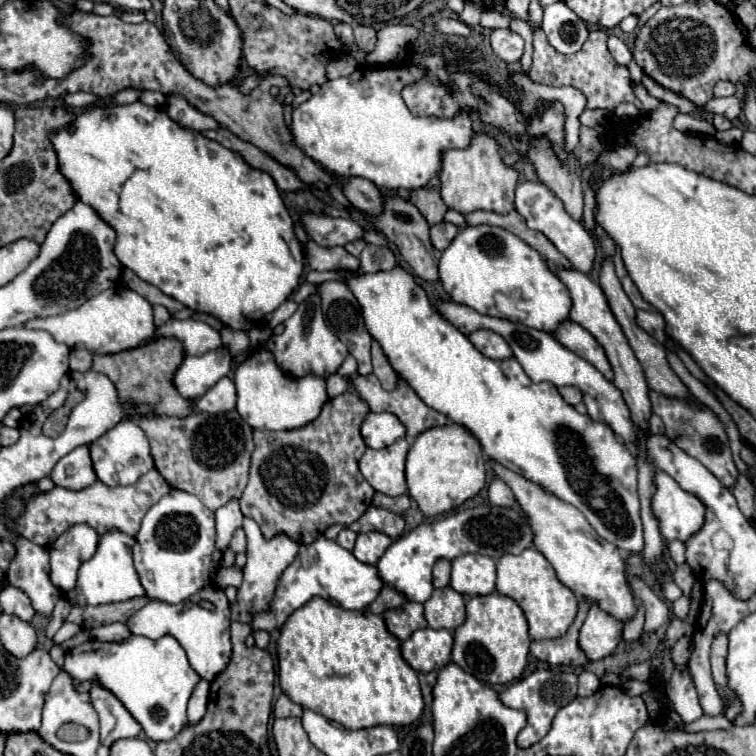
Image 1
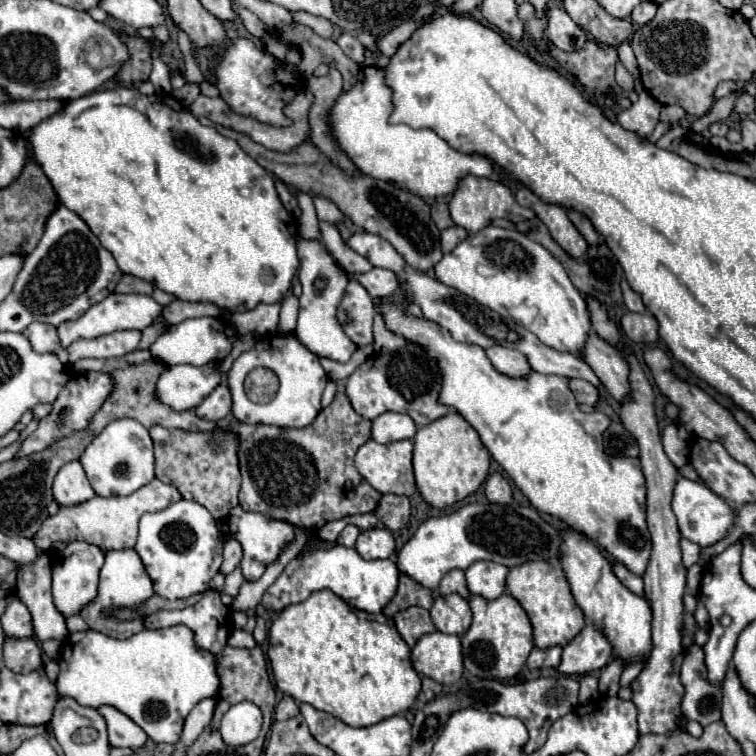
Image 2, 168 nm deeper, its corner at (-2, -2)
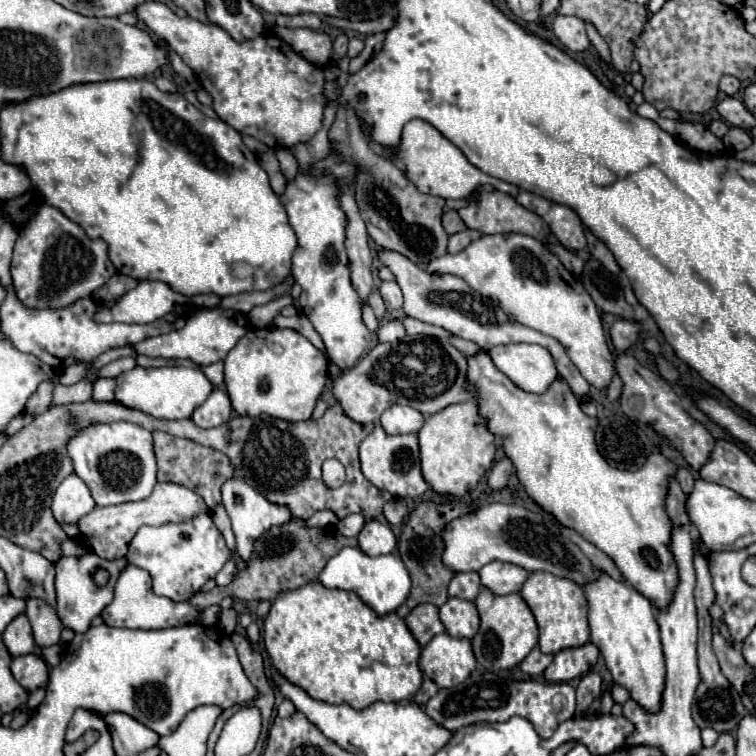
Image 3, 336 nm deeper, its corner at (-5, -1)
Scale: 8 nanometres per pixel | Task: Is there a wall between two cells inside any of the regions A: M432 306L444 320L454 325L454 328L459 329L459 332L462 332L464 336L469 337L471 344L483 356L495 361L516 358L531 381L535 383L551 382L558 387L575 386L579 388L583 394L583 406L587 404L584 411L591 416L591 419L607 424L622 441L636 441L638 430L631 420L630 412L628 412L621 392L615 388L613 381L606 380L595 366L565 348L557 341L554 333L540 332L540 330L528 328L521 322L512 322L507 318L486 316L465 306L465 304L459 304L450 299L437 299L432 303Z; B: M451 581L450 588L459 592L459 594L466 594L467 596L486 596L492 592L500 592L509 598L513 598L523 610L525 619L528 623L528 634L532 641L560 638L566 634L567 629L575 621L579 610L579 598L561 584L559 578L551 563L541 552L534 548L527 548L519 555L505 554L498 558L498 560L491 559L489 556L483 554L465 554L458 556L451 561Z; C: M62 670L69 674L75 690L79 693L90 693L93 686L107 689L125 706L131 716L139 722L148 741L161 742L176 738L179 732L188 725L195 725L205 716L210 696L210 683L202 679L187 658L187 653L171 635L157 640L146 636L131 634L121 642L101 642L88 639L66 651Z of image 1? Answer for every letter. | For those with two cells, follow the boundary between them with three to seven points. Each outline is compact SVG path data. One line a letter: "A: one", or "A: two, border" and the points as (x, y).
A: two, border (469, 336), (477, 329), (489, 329), (508, 345), (513, 356)
B: two, border (496, 560), (495, 575), (496, 590)
C: two, border (201, 678), (194, 685), (187, 700), (186, 716), (188, 724)

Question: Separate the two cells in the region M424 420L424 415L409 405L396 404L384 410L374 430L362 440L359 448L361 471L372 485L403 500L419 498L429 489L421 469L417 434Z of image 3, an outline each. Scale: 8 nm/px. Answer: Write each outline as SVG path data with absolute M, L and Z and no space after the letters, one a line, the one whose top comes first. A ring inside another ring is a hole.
M396 404L382 413L379 422L385 433L391 435L417 432L424 424L425 417L409 405Z
M377 422L372 433L369 433L360 444L359 460L364 477L372 485L400 499L419 498L430 487L421 469L417 432L391 435L385 433L381 423Z

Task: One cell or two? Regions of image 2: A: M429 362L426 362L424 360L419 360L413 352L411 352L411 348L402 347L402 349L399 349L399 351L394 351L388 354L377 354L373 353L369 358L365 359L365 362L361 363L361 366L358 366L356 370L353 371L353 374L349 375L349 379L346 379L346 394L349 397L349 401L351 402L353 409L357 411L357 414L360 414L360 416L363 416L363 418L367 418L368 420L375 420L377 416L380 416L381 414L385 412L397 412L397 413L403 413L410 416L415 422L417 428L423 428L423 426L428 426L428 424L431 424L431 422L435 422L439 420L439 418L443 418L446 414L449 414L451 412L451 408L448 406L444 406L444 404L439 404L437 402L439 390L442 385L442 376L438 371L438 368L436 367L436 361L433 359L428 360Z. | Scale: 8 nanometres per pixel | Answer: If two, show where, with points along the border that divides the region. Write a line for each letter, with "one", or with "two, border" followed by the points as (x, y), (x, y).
A: one

